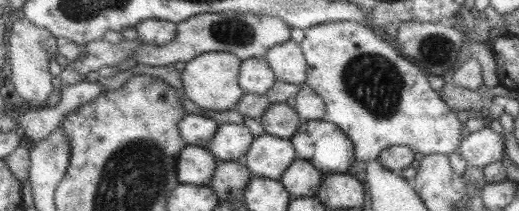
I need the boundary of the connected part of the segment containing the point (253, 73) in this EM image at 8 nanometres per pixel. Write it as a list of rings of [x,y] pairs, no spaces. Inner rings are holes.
[[[265,57],[241,60],[238,86],[244,93],[265,94],[274,85],[275,79]]]

